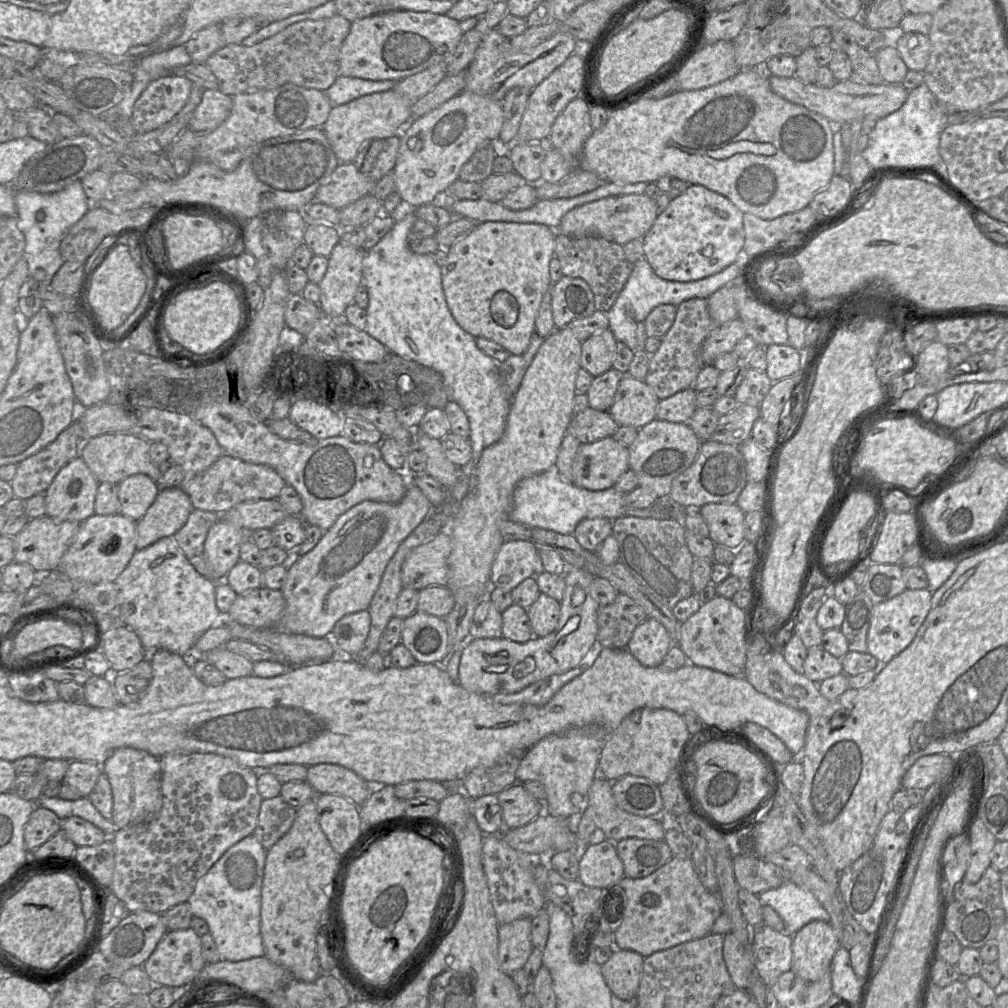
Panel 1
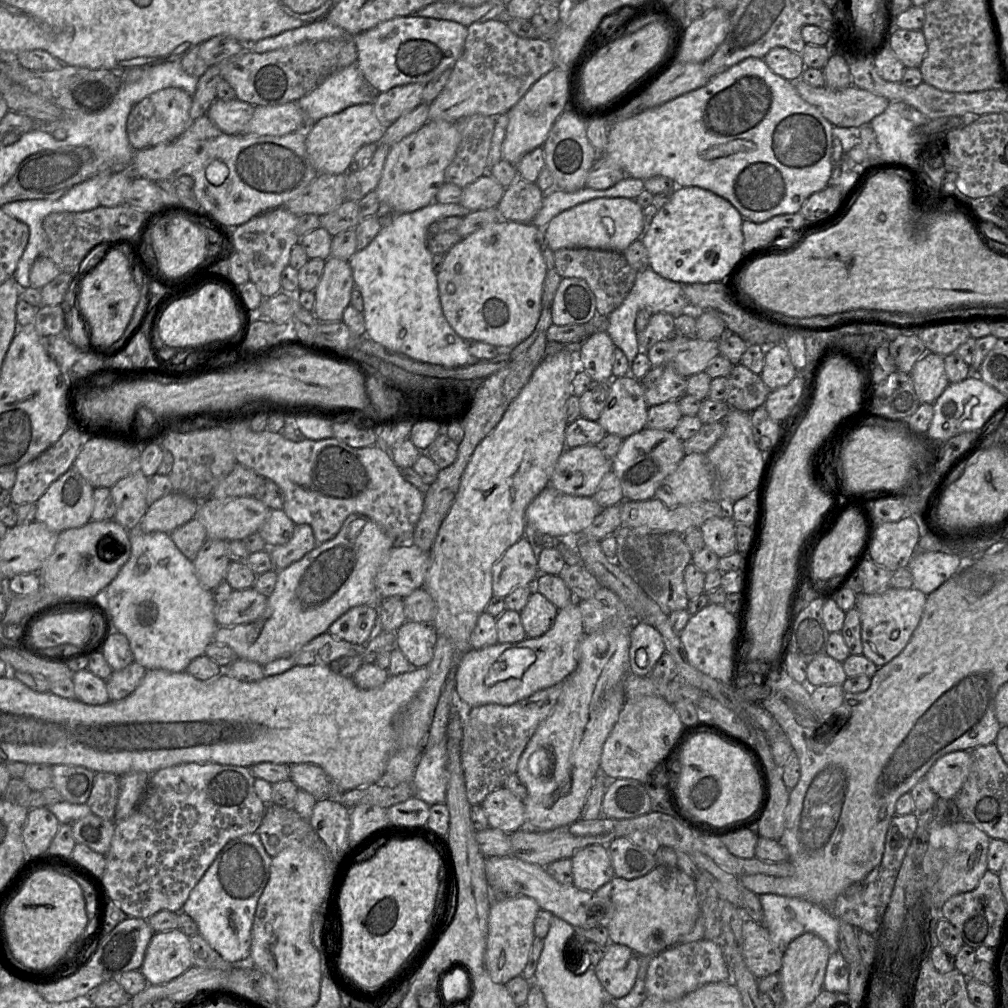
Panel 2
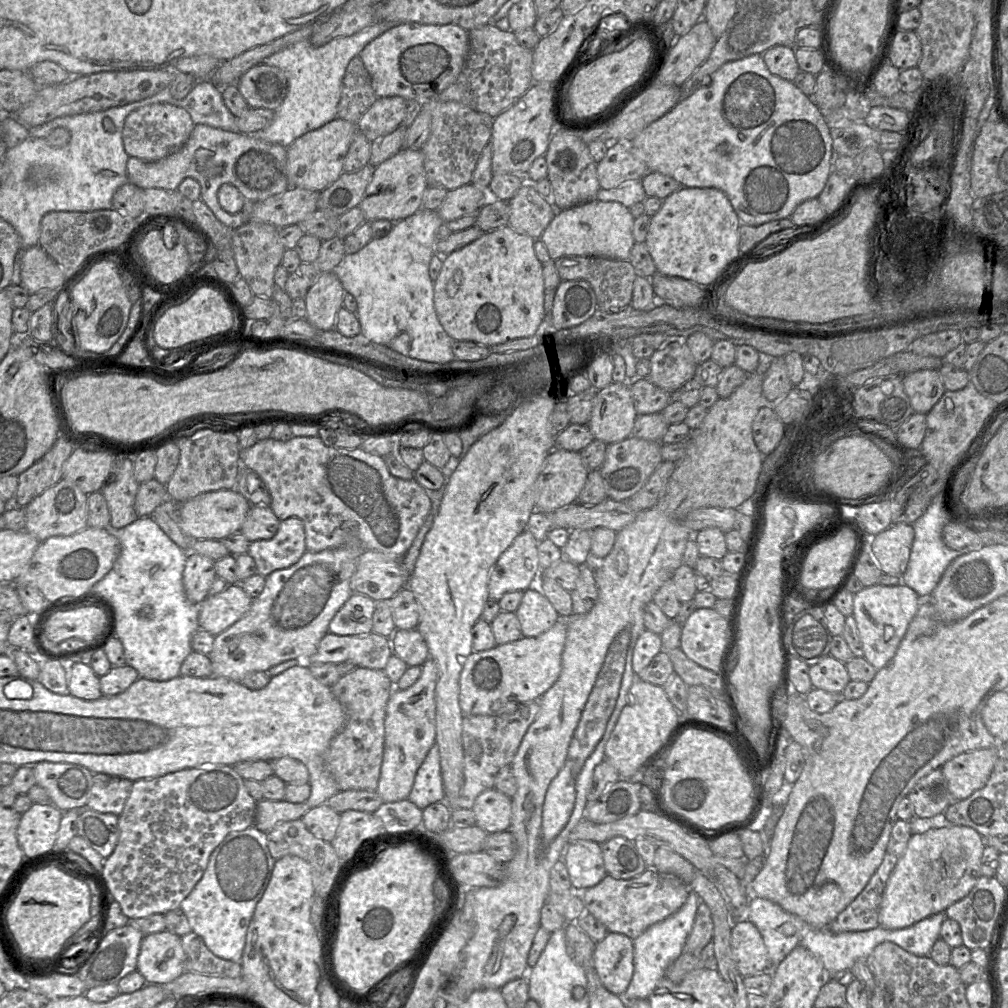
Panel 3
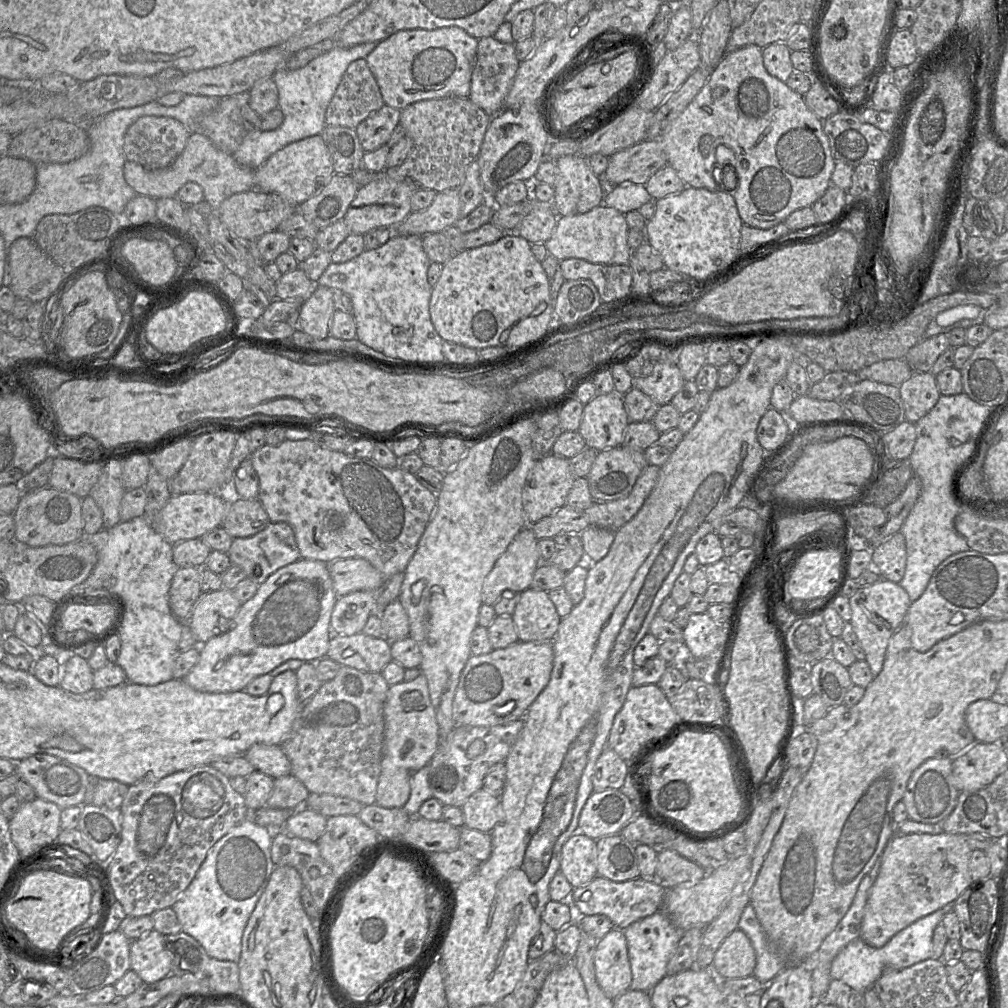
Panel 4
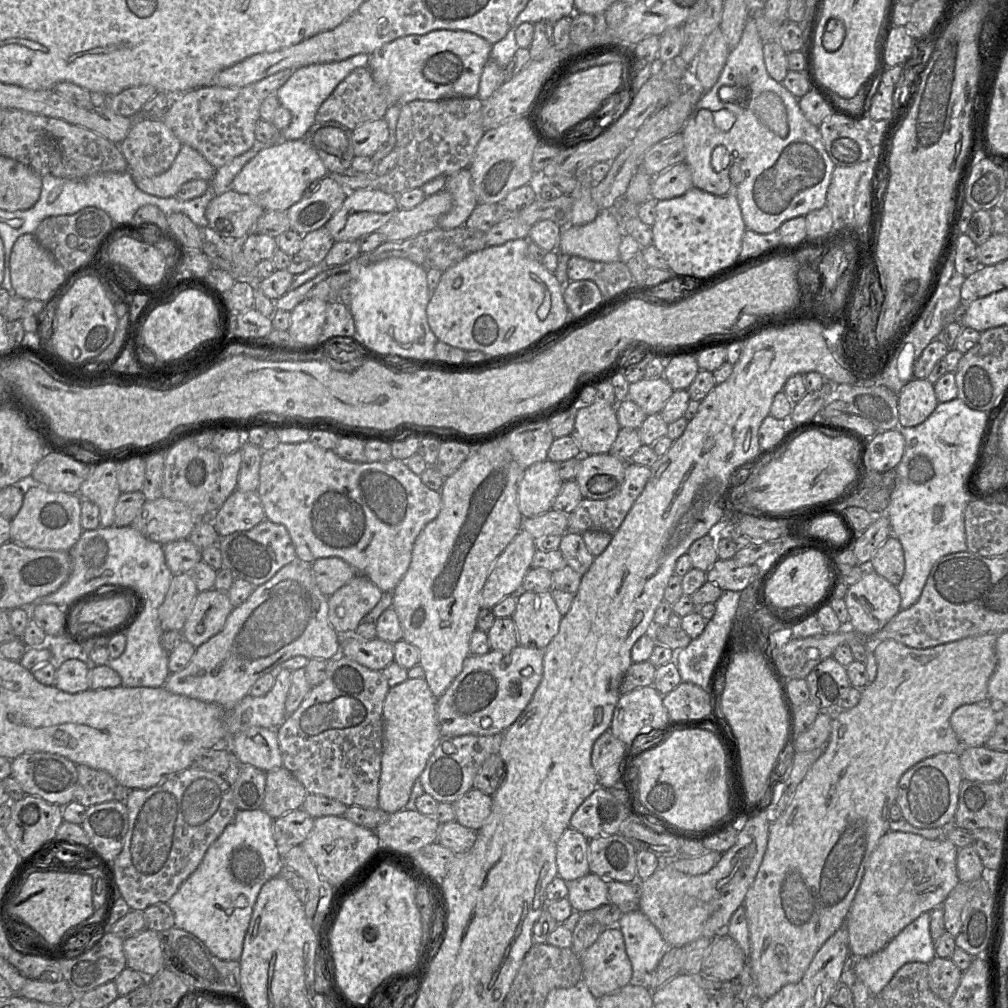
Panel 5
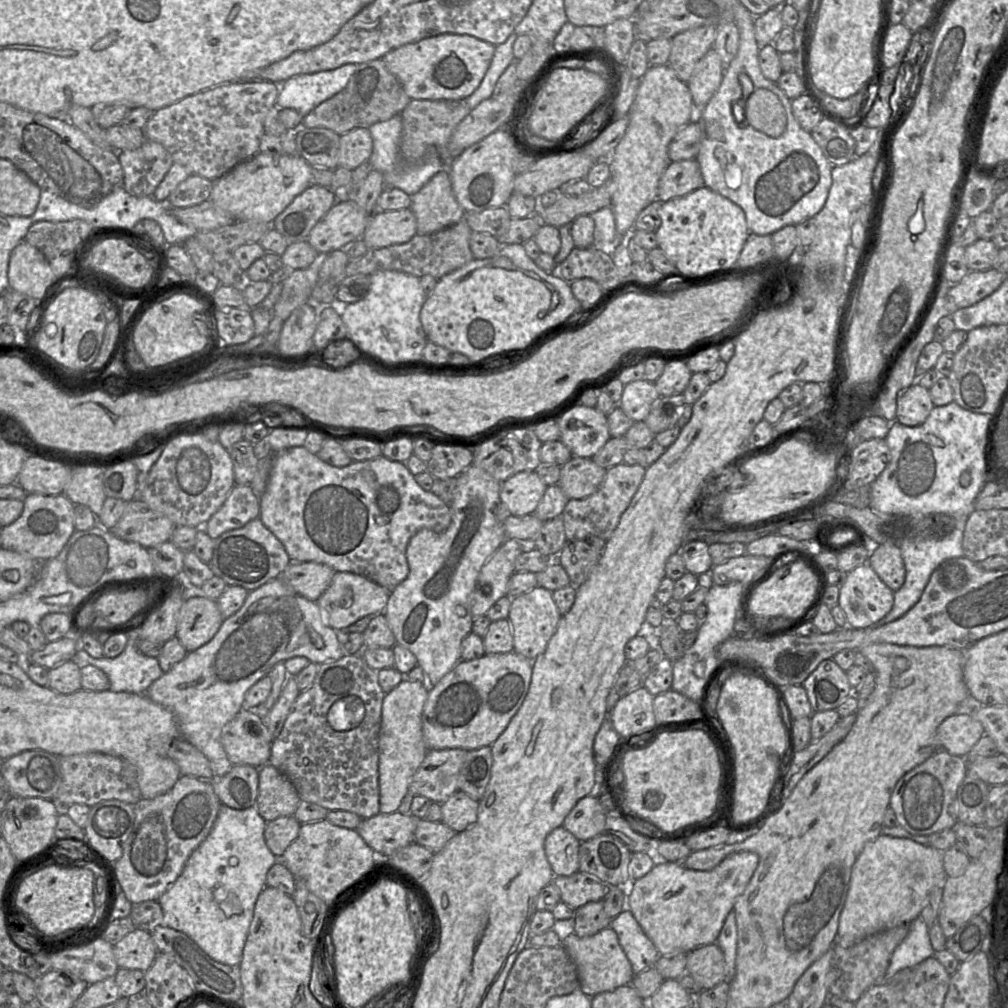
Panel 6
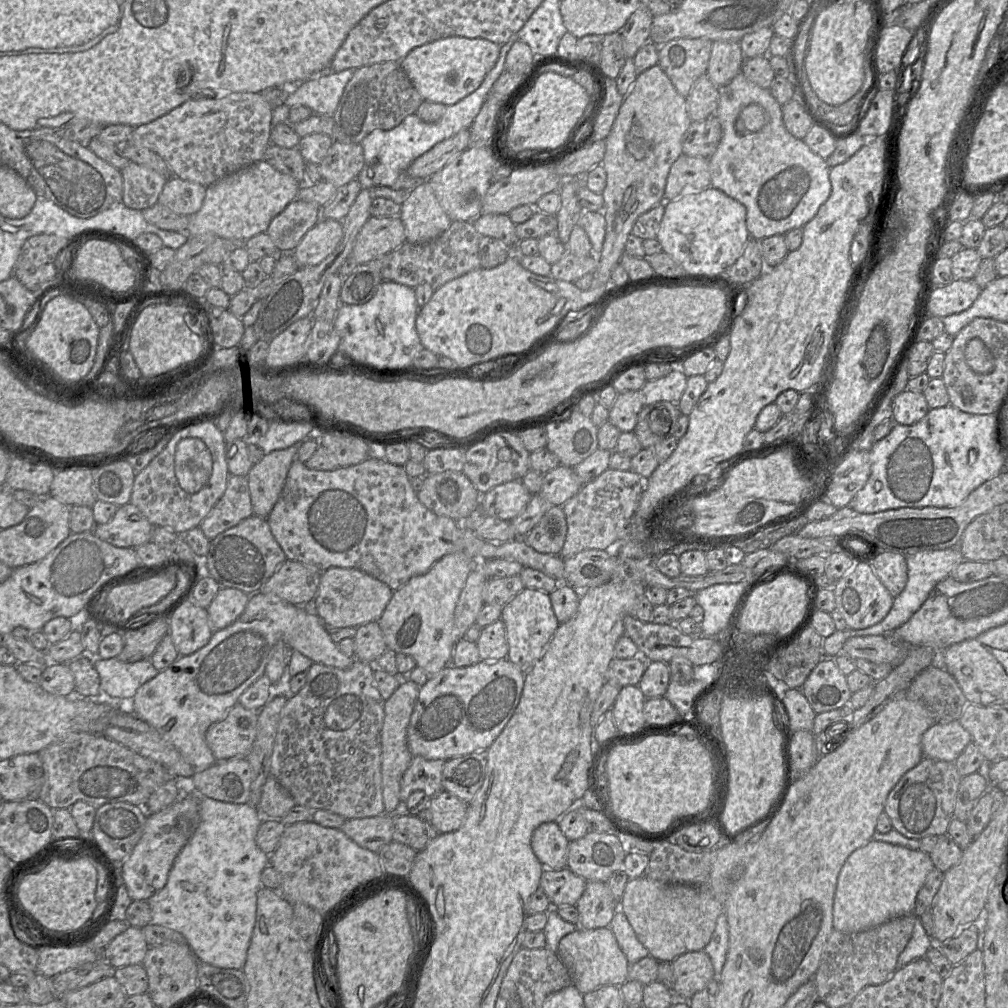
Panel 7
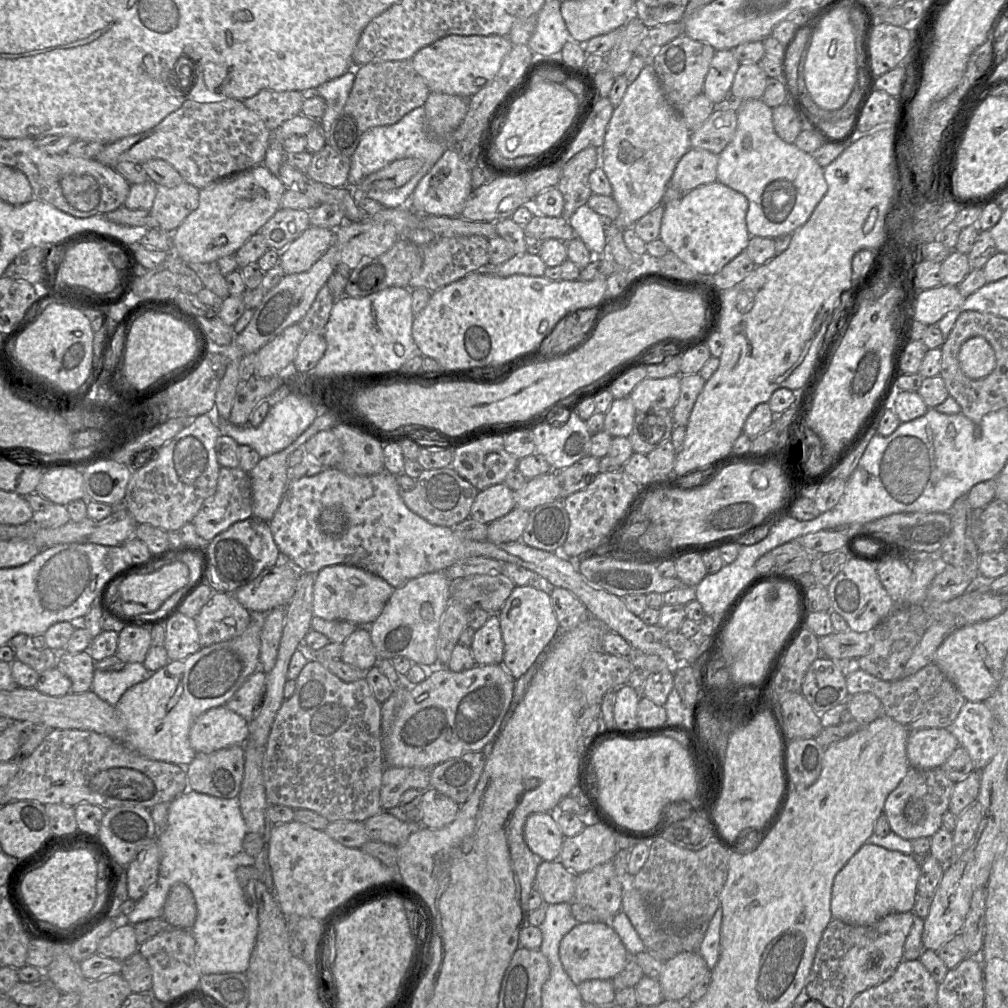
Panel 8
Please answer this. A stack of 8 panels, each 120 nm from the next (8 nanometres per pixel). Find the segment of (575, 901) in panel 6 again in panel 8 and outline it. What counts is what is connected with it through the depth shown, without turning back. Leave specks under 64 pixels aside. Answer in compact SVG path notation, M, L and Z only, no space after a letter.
M541 861L537 868L535 889L537 889L545 905L556 903L571 903L574 900L578 874L565 868L559 861Z

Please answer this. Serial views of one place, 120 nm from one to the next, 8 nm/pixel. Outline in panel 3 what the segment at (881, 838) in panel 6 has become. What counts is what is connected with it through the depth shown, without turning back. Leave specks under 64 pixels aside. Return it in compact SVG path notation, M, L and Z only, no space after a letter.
M947 825L925 832L913 832L886 883L879 907L879 926L891 930L908 928L925 918L945 912L949 906L966 897L982 876L983 850L983 836L968 826Z

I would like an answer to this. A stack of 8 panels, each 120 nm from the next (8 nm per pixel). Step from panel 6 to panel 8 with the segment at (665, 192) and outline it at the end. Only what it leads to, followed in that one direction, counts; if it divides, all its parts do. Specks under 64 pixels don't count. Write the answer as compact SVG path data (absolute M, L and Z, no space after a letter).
M691 148L678 162L669 186L689 192L701 185L717 181L718 155Z

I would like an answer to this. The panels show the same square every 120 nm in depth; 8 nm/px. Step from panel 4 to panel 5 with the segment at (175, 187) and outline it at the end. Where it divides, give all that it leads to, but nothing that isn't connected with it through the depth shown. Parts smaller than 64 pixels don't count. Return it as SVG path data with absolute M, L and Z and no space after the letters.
M182 145L174 162L164 173L133 180L142 192L167 198L174 197L181 185L190 180L203 179L211 182L216 170L196 149Z

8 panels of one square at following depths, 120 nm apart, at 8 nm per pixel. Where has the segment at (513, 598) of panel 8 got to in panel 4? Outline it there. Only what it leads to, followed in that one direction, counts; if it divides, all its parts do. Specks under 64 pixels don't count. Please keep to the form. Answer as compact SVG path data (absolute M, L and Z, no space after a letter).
M532 587L517 595L512 619L523 642L553 640L561 621L548 592Z

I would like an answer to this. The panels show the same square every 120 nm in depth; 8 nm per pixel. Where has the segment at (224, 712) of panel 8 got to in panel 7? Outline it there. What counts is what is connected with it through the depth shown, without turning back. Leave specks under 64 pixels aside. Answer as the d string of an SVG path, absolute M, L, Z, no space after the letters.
M233 706L224 718L206 731L206 743L216 761L246 757L257 733L258 711Z

